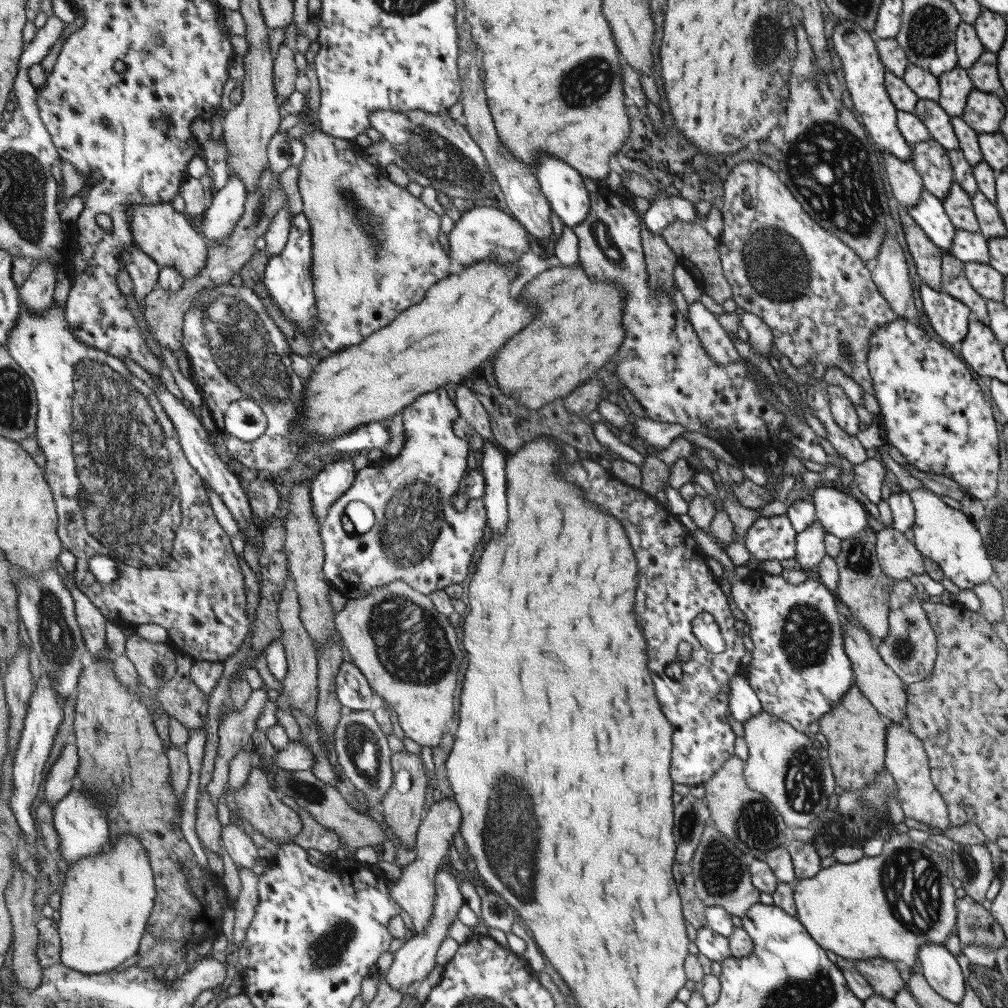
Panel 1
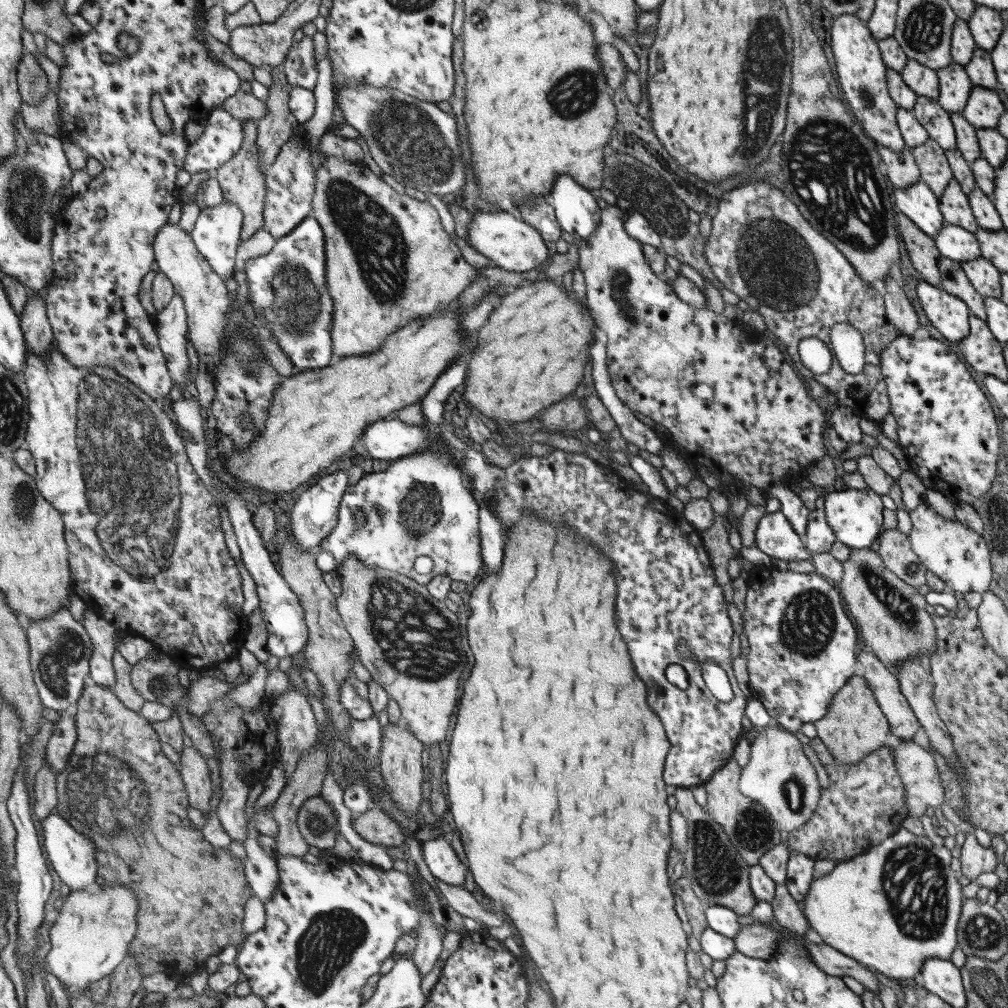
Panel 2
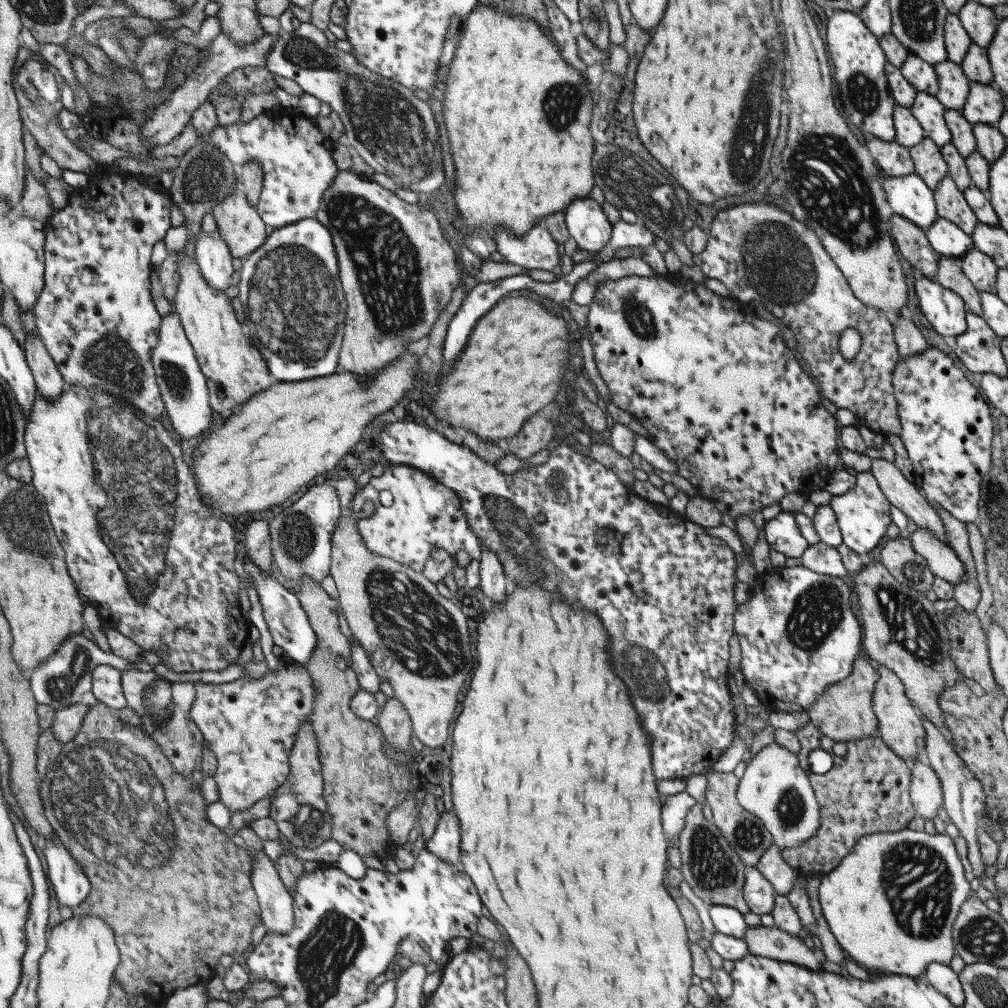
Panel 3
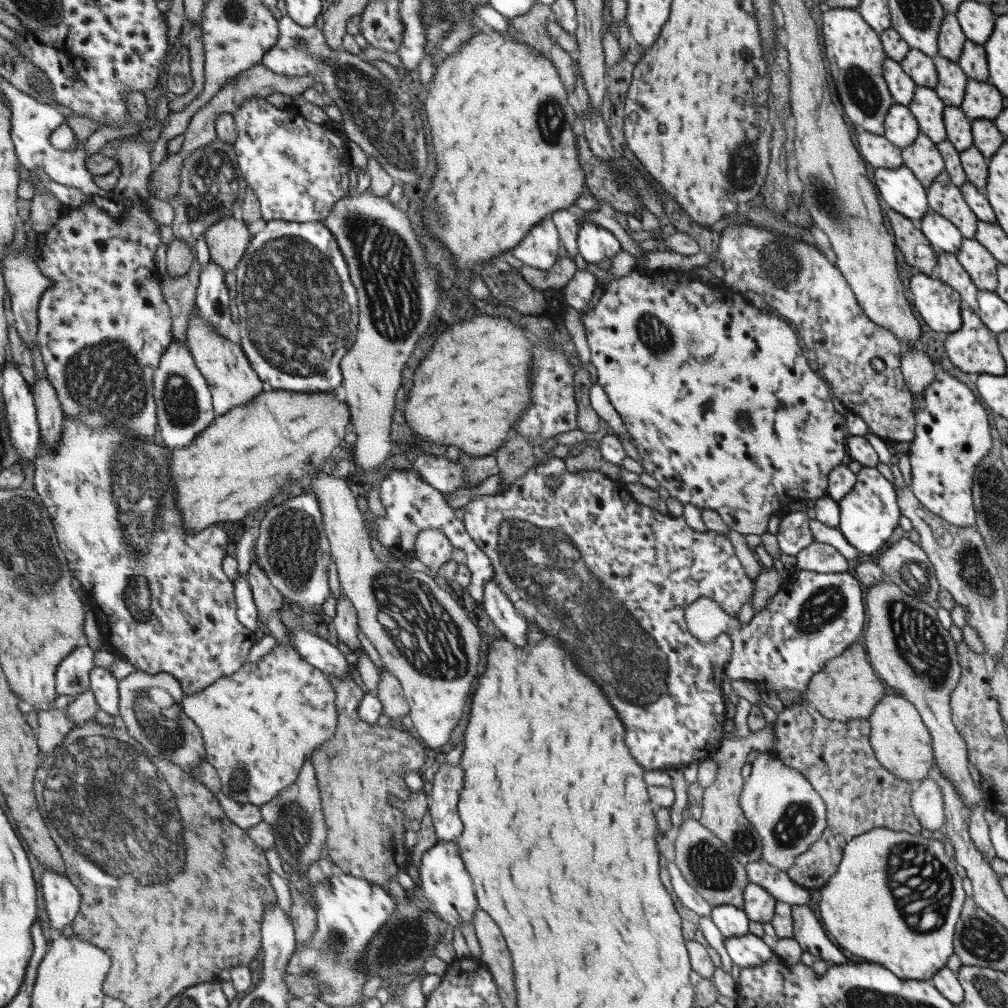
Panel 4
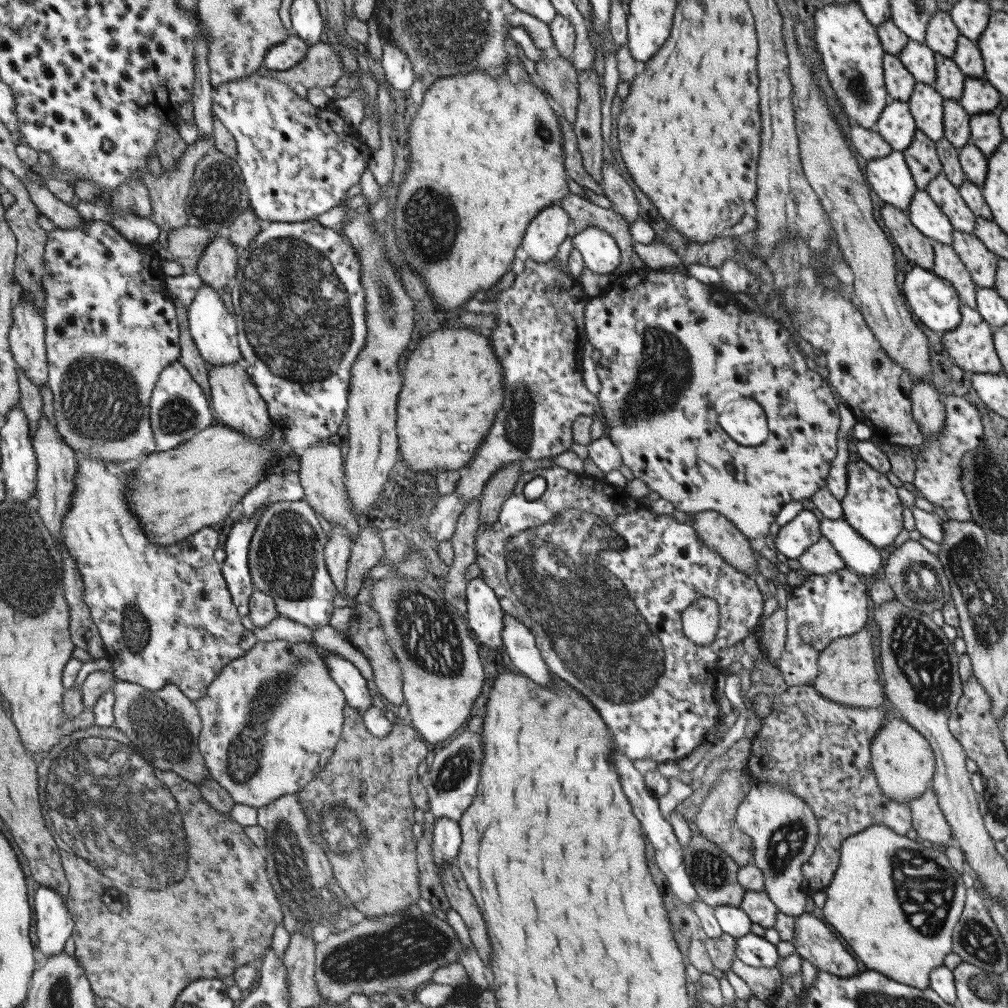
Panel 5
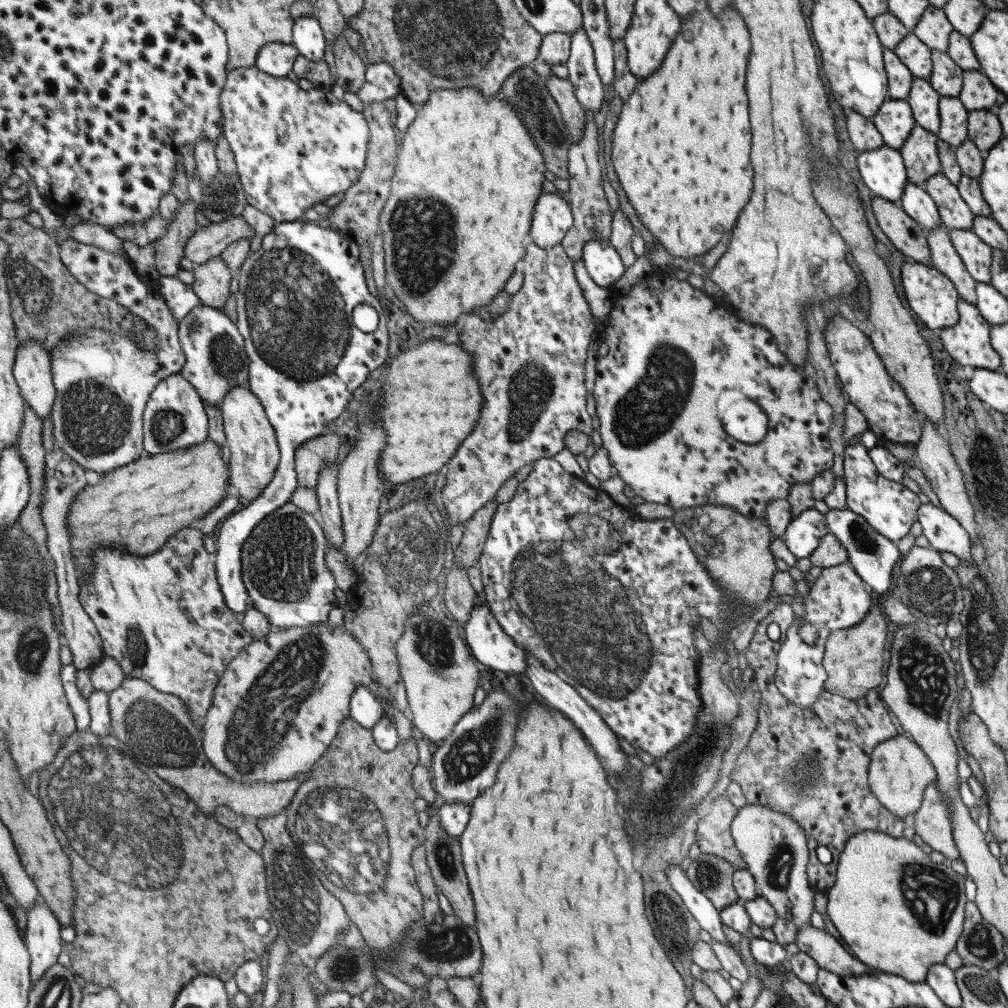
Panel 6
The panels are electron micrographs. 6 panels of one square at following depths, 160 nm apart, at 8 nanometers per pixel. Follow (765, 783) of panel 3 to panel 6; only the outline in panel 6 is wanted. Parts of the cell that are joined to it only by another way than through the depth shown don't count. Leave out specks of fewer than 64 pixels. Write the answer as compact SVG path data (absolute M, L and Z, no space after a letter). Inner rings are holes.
M745 804L737 809L736 815L731 821L730 835L739 851L739 856L743 859L743 868L749 872L755 882L758 895L773 907L776 917L789 920L797 931L801 926L809 926L815 890L807 881L808 846L806 845L806 834L798 822L791 818L789 813L774 811L767 805Z

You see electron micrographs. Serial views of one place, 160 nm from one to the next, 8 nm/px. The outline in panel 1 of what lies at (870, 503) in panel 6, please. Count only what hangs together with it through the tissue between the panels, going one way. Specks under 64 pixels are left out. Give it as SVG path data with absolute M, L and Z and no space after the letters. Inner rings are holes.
M817 487L810 490L814 515L825 533L834 537L855 538L868 529L862 503L843 493L842 489Z

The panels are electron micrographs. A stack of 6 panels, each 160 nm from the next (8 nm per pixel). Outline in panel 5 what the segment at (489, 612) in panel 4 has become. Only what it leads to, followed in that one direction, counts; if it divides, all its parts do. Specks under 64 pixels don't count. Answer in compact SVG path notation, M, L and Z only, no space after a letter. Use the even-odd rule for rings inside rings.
M507 613L502 614L501 640L505 647L503 658L520 673L542 687L552 686L552 676L534 645L534 636Z

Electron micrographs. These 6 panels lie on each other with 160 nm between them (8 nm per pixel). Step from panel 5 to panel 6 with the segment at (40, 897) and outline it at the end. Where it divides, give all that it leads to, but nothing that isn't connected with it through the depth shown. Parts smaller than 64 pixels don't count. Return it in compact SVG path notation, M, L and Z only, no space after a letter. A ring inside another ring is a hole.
M43 898L27 914L25 938L28 938L28 949L32 954L32 981L35 984L59 962L59 954L63 950L62 926L50 904Z

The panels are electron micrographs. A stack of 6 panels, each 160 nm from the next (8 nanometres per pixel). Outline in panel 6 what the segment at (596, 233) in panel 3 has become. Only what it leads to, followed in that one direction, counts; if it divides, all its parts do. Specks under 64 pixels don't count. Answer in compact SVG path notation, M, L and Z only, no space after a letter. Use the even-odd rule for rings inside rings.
M588 240L583 245L580 261L591 280L604 289L613 285L626 269L617 251L604 240Z

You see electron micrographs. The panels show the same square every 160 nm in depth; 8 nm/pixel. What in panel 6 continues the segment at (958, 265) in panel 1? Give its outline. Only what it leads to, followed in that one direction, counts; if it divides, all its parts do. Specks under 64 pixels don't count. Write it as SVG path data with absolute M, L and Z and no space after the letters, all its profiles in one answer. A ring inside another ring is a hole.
M940 225L933 230L925 231L926 243L930 250L930 265L946 276L957 291L958 298L975 304L976 282L965 270L959 255L955 252L947 229Z

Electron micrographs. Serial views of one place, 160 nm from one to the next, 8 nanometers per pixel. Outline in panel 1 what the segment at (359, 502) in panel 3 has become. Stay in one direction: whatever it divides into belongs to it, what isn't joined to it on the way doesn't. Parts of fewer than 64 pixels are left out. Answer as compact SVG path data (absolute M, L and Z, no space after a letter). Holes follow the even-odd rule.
M445 388L436 389L432 391L430 394L423 394L414 402L411 402L411 405L407 406L401 413L402 417L402 427L403 427L403 435L405 435L405 442L403 442L403 448L401 448L401 452L395 455L394 457L383 457L377 463L368 464L366 467L360 468L356 470L353 482L348 486L347 490L343 491L343 494L337 498L337 500L332 504L331 508L329 508L329 514L327 514L327 518L322 522L321 534L324 538L324 549L326 552L326 561L324 562L324 575L331 582L331 587L335 588L336 591L344 596L346 599L354 600L357 598L364 598L366 592L370 592L373 586L383 586L384 584L390 584L394 580L400 580L416 590L421 594L428 595L434 590L441 590L445 588L445 586L449 586L449 584L460 584L460 582L469 574L469 564L471 564L471 556L475 554L475 548L479 546L479 540L481 540L481 536L485 534L483 532L483 528L485 528L485 514L483 503L480 498L476 499L468 499L467 510L458 512L454 511L451 505L449 505L449 497L458 492L457 485L461 482L461 478L466 474L466 471L469 470L467 467L467 449L468 442L465 440L460 440L453 434L453 426L454 422L460 422L459 414L457 412L457 408L454 405L454 402L449 400L446 397ZM351 501L359 501L366 504L369 509L371 509L372 514L375 518L375 523L373 526L363 534L355 533L348 534L343 531L341 527L341 517L344 515L343 510L345 506L347 506L348 502Z

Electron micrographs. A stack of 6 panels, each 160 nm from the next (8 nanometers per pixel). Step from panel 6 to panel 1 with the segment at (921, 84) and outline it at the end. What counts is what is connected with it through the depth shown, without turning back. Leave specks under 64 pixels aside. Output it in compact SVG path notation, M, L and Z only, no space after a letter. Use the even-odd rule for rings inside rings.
M919 98L912 113L926 126L930 137L945 150L958 149L958 140L953 132L950 116L936 101Z

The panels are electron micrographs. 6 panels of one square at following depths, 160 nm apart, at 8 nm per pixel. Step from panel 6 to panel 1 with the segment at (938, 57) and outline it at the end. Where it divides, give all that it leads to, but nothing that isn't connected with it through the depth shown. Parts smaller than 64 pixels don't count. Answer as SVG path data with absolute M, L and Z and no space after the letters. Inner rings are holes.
M956 66L937 76L940 88L937 104L950 116L960 116L963 112L967 95L974 88L966 69Z

